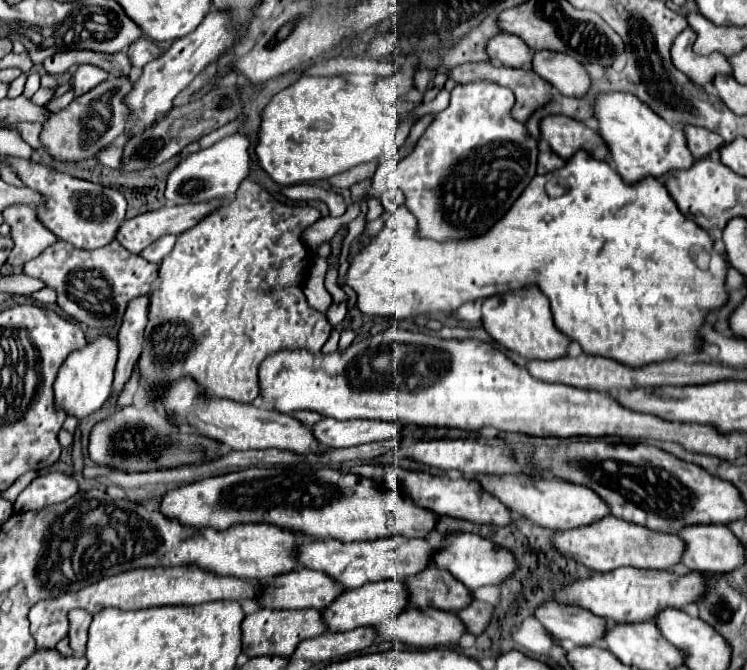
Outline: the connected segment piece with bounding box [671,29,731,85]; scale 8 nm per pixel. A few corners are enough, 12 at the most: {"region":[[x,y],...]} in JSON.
{"region":[[685,29],[673,43],[671,57],[695,85],[731,75],[721,53],[693,53],[695,31]]}

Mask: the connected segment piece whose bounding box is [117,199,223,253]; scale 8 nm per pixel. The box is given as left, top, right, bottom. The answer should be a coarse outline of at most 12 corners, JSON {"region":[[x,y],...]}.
{"region":[[173,205],[125,221],[117,241],[141,253],[159,237],[181,235],[223,205]]}

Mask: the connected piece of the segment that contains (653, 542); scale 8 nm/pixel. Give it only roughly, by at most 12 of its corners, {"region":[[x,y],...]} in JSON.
{"region":[[605,517],[559,531],[555,547],[591,571],[671,569],[679,535]]}

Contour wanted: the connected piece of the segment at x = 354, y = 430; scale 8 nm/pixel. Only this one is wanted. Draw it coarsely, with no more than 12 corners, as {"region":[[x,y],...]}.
{"region":[[325,417],[313,425],[329,449],[383,441],[403,423]]}

